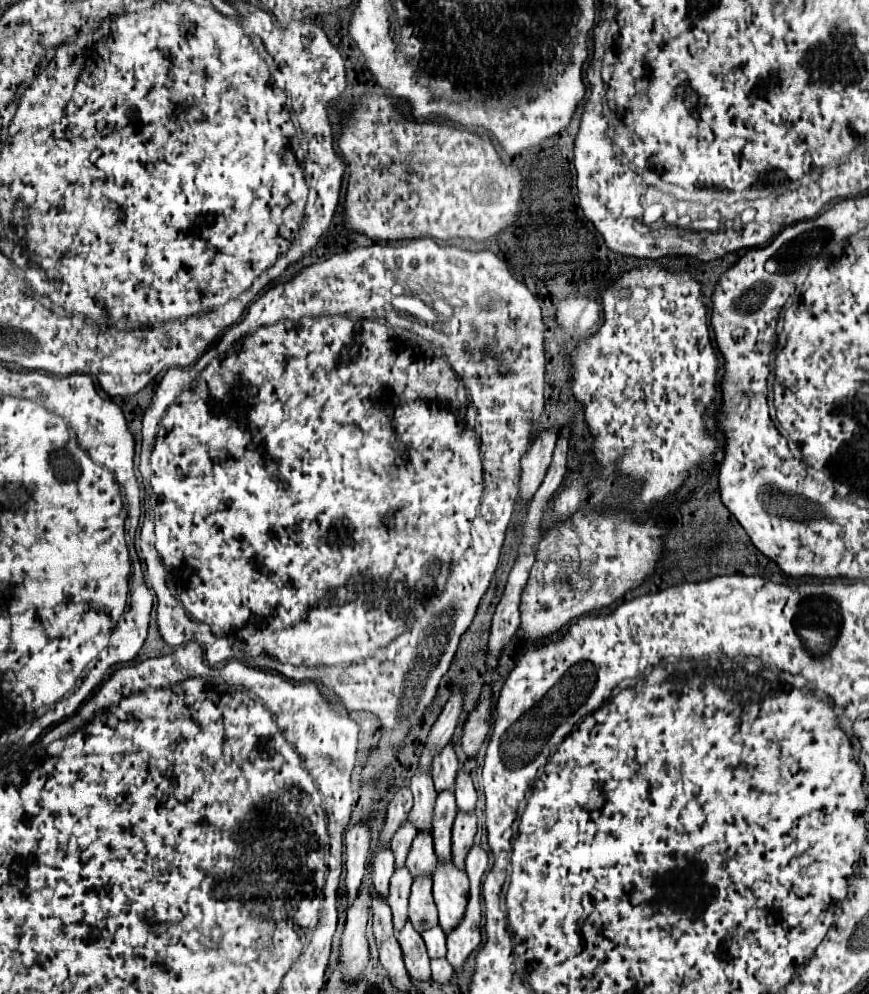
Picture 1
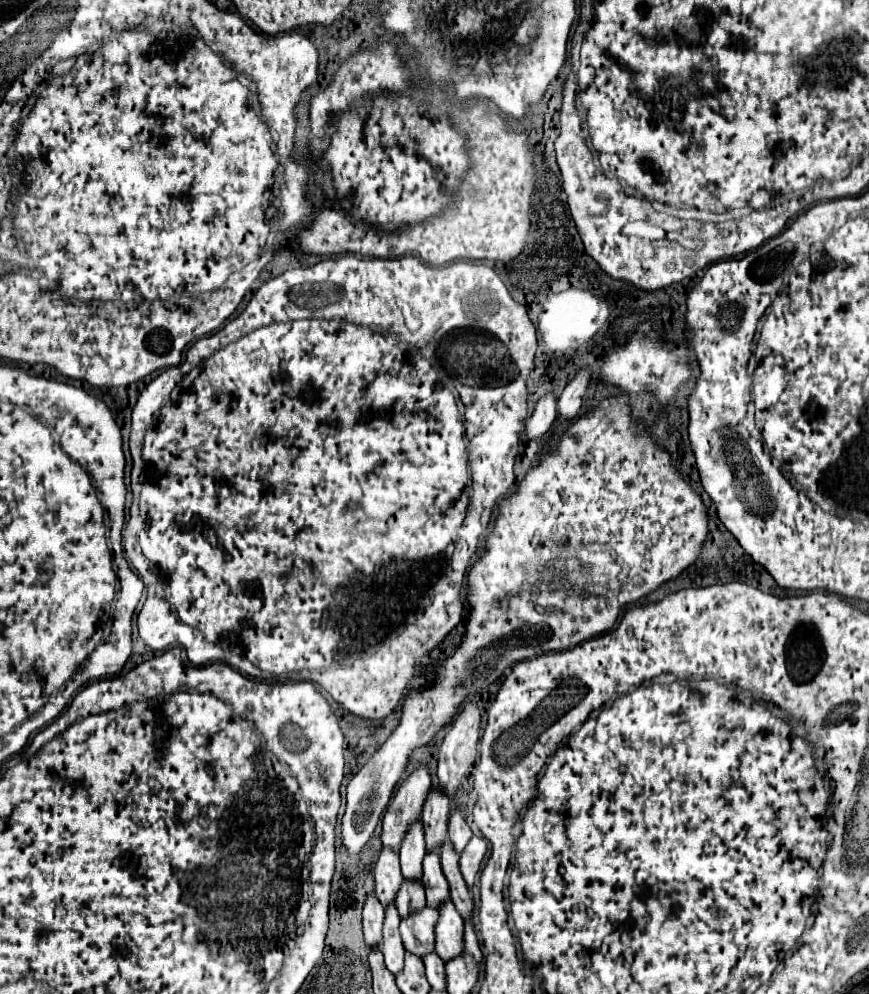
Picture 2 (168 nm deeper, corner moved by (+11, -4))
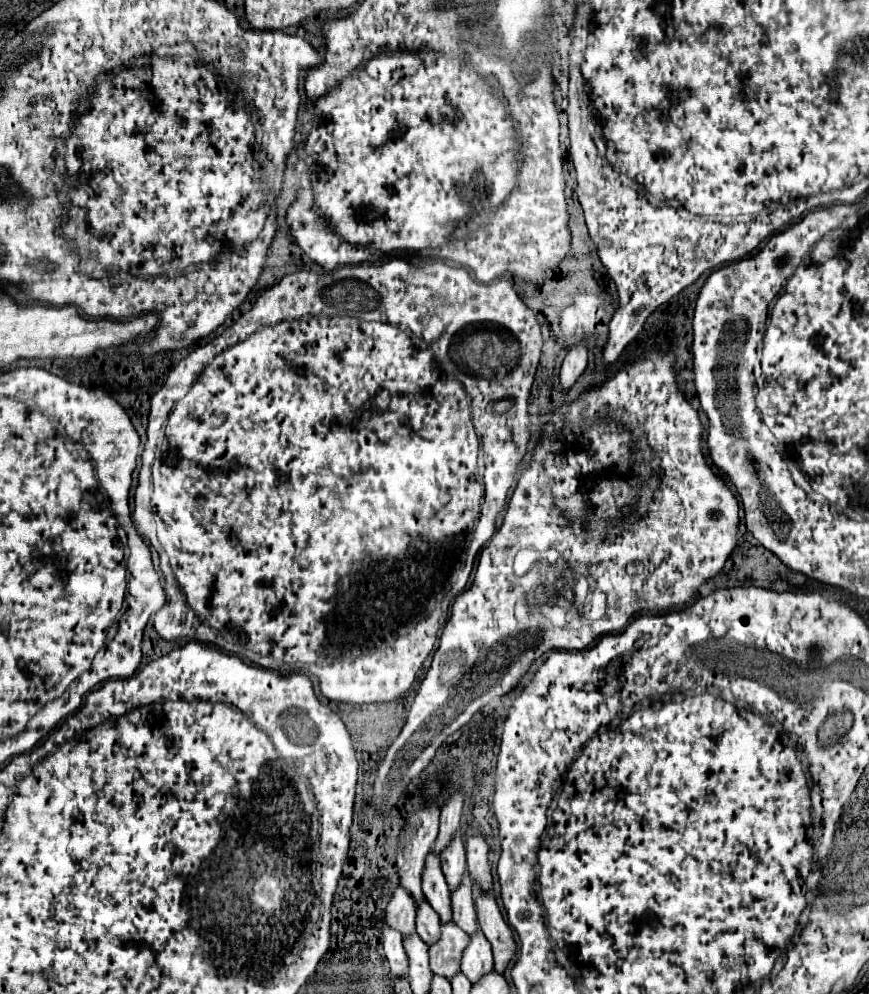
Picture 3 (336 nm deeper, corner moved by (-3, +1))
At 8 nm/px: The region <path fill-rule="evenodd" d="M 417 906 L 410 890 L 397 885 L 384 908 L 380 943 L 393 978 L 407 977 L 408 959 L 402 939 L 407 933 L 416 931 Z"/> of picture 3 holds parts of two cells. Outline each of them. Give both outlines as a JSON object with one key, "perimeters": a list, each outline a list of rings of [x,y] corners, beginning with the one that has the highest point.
{"perimeters":[[[[403,886],[394,887],[393,894],[388,899],[388,904],[384,908],[384,919],[390,923],[391,927],[395,927],[401,935],[416,931],[416,908],[417,903],[415,897],[410,890]]],[[[386,919],[382,920],[380,943],[393,978],[407,977],[408,974],[408,959],[402,943],[403,937],[404,935],[395,927],[391,927]]]]}

